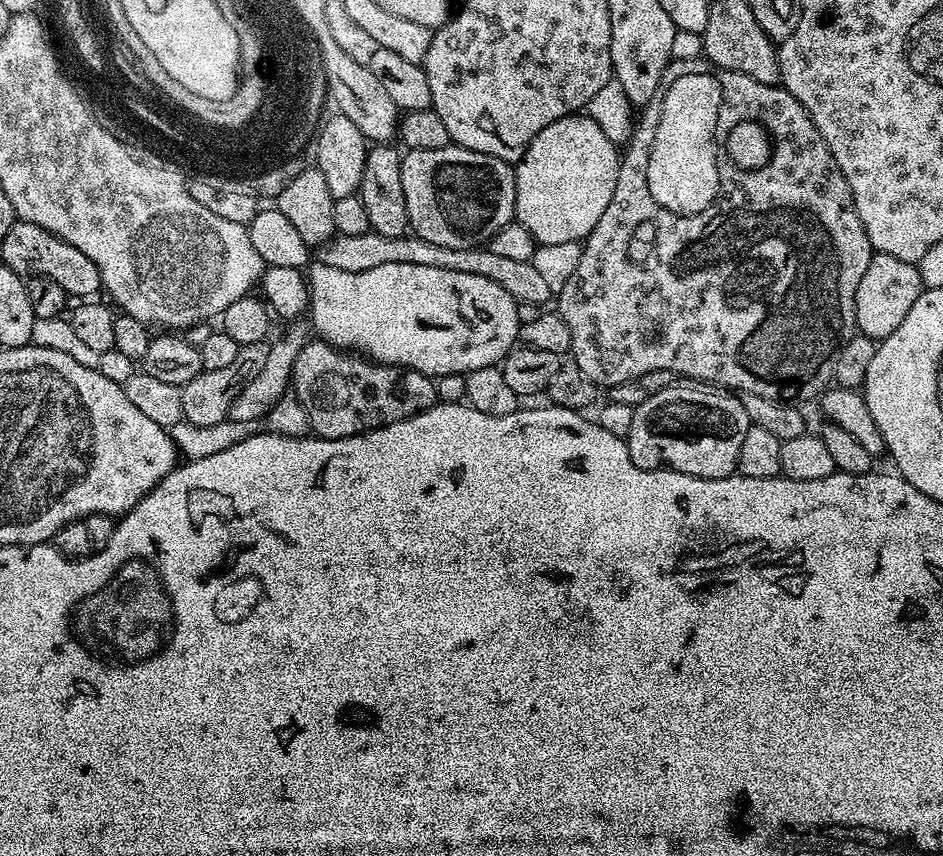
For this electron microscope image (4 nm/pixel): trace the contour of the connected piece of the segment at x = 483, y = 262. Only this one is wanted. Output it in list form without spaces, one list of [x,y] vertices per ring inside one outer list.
[[[369,230],[362,235],[335,235],[332,240],[319,249],[319,252],[319,263],[332,266],[334,269],[347,270],[350,273],[361,273],[362,270],[402,262],[410,265],[438,266],[439,269],[458,270],[459,273],[479,274],[498,283],[498,286],[502,286],[520,304],[542,306],[554,294],[531,261],[501,257],[482,246],[466,250],[451,250],[450,247],[434,246],[433,243],[428,243],[420,237],[410,234],[398,238],[386,238],[385,235],[379,235],[377,232]]]

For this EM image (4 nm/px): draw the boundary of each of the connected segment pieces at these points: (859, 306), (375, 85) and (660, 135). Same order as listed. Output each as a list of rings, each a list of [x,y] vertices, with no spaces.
[[[876,252],[870,266],[866,266],[866,274],[862,274],[862,282],[858,282],[858,294],[854,298],[857,333],[877,342],[894,334],[894,330],[902,326],[902,318],[910,314],[910,306],[918,302],[923,288],[917,265],[902,262],[902,258],[890,258],[890,254]]]
[[[322,4],[322,18],[312,22],[313,39],[320,47],[321,62],[325,72],[327,95],[331,103],[336,103],[335,111],[350,118],[358,130],[362,130],[365,140],[372,144],[387,144],[398,136],[401,113],[394,106],[394,101],[374,74],[370,74],[367,64],[356,62],[344,49],[333,34],[333,27],[328,24],[327,4]]]
[[[715,73],[686,74],[665,87],[661,117],[651,146],[650,165],[647,166],[647,185],[651,197],[667,212],[679,216],[693,216],[713,203],[719,195],[720,160],[716,150],[716,132],[719,131],[721,88]]]

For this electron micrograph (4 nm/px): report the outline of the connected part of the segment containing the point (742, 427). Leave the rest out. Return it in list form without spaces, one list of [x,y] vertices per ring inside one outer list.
[[[700,386],[680,387],[663,388],[635,408],[634,426],[630,426],[630,434],[626,438],[630,458],[640,468],[668,469],[707,480],[733,475],[738,462],[738,449],[742,447],[742,438],[746,438],[746,430],[750,426],[746,410],[742,410],[742,402],[735,395],[720,390],[705,390]]]

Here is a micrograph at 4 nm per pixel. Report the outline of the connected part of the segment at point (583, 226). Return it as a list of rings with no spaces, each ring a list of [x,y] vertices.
[[[577,114],[558,118],[558,122],[550,122],[546,130],[530,142],[526,154],[515,165],[516,173],[516,215],[514,220],[524,226],[532,235],[537,245],[548,243],[583,241],[598,226],[598,218],[602,218],[602,210],[610,206],[610,198],[614,198],[614,186],[618,182],[621,153],[617,145],[602,134],[598,122],[594,122],[587,114]]]

